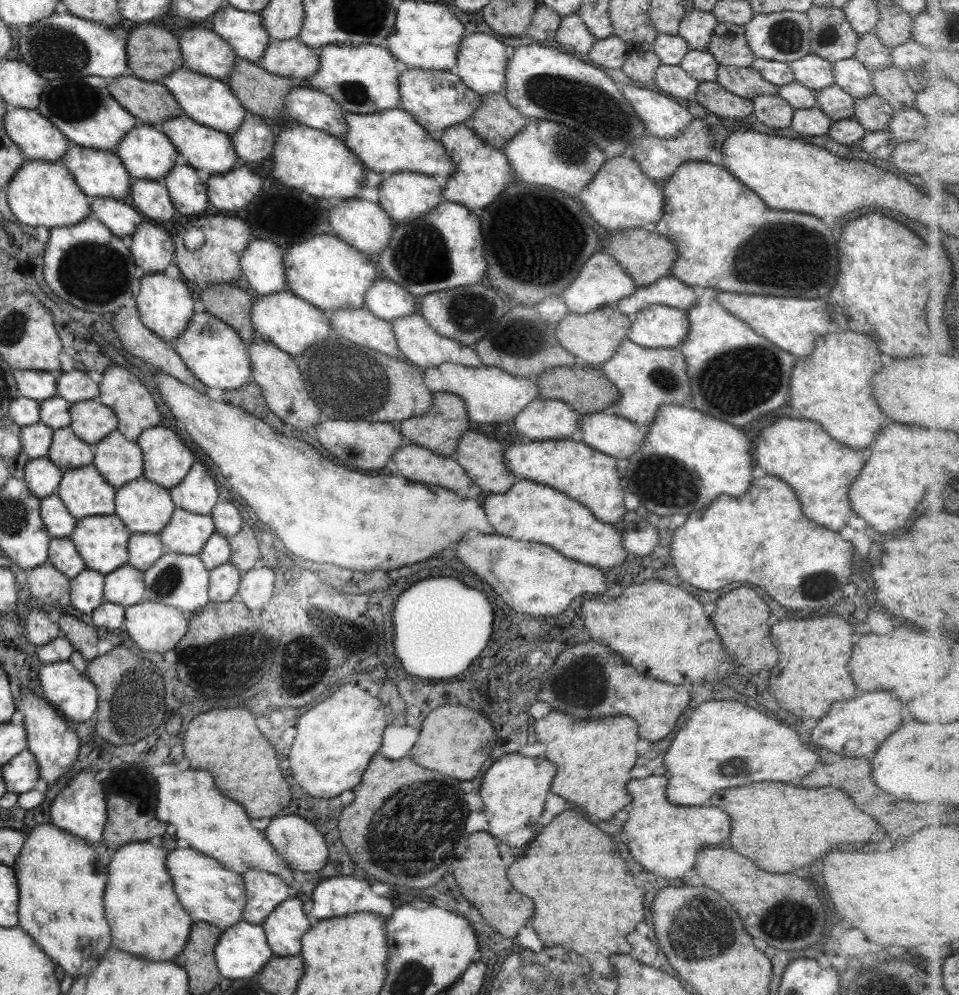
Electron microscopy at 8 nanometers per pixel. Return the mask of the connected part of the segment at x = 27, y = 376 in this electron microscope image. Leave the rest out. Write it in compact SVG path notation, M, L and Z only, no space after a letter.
M17 370L13 372L16 387L22 397L42 401L56 395L56 381L44 371Z

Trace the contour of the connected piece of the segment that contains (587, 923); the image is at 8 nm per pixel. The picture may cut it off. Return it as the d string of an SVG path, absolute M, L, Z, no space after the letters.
M565 810L559 816L555 816L551 824L547 824L543 832L535 838L533 846L529 846L525 854L507 868L507 878L517 892L533 900L535 912L533 912L531 926L537 932L543 946L557 944L557 946L575 950L577 954L581 954L591 962L591 968L595 972L601 972L605 978L609 976L615 978L617 974L609 964L609 956L629 952L629 944L625 936L631 930L635 930L637 922L643 920L643 914L645 914L643 890L639 890L633 884L633 876L629 874L625 862L621 860L615 848L615 842L605 832L587 824L582 814L583 812L575 812L575 810Z

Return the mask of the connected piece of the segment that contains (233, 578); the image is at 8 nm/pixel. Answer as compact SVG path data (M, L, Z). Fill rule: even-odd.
M229 562L212 568L208 576L208 600L227 602L235 599L241 575L241 572Z

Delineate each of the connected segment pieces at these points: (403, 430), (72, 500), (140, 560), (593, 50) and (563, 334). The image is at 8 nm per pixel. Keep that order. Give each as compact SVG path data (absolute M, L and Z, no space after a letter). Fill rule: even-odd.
M432 393L432 403L428 410L421 416L399 421L396 429L405 442L429 449L436 455L451 457L461 436L469 431L469 421L462 398L453 393Z
M92 464L64 471L55 490L74 519L114 514L114 492Z
M130 533L127 541L127 563L143 573L153 566L153 563L163 554L164 548L157 533Z
M611 34L602 39L596 39L588 50L589 58L599 68L620 68L628 57L629 48L620 38Z
M606 306L583 315L569 313L555 324L554 335L568 353L598 368L615 354L618 344L626 339L630 319L631 316L617 312L614 306Z

